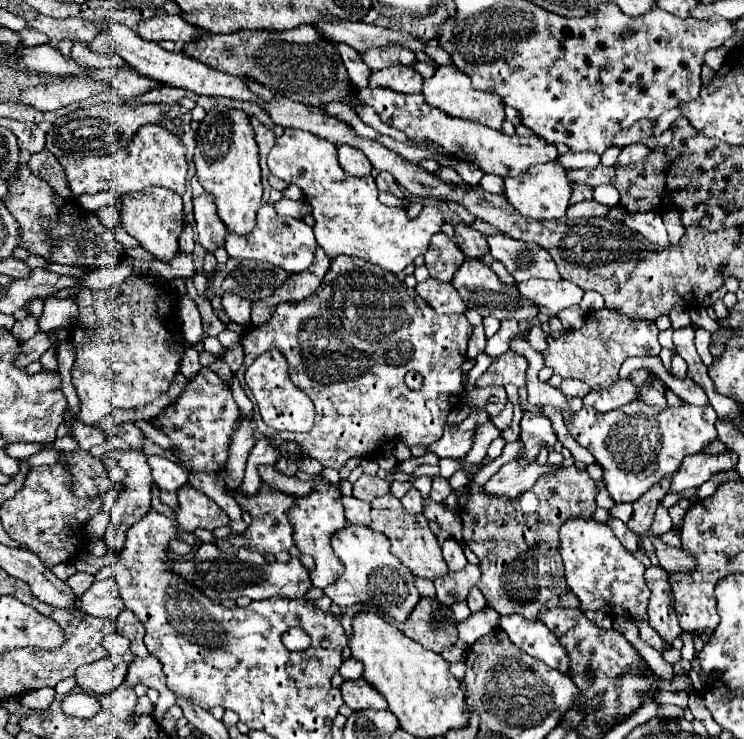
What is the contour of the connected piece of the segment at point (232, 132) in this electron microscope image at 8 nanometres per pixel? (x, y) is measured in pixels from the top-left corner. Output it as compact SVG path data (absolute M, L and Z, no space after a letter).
M215 106L201 120L195 138L195 168L203 188L215 196L217 214L229 232L247 234L255 228L255 214L261 206L259 146L249 116L237 108Z

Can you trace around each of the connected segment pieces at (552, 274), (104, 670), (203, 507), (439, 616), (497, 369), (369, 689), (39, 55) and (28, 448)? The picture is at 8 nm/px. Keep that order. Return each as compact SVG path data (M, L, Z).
M505 234L487 238L491 256L503 262L517 282L527 282L531 278L561 280L559 270L551 254L535 242L521 242Z
M107 656L93 664L79 666L79 670L75 672L75 680L85 692L107 694L123 684L125 674L127 674L125 660L121 656Z
M185 484L177 490L179 498L179 508L175 510L177 514L177 524L185 532L193 532L195 528L219 528L229 522L227 514L203 492L195 490L191 484Z
M421 598L421 602L403 624L403 634L437 654L455 646L459 636L453 612L439 600L431 598Z
M515 352L503 354L503 358L495 358L493 364L481 375L476 382L476 387L485 388L491 386L525 386L525 370L527 360Z
M363 678L345 680L341 686L341 694L345 704L355 712L365 708L375 708L375 710L387 708L387 702L383 702L383 696L373 686L369 686Z
M49 44L33 46L23 50L23 64L27 70L37 74L53 74L53 76L65 76L65 74L81 74L89 72L85 68L79 68L73 60L65 60L59 50L51 48Z
M7 444L5 446L5 452L11 456L11 458L17 458L17 460L21 460L21 458L27 458L27 456L33 456L33 454L37 454L39 452L39 444Z

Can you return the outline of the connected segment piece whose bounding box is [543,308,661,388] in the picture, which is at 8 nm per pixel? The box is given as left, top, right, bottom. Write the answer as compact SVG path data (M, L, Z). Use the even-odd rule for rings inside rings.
M603 308L599 312L593 312L587 316L583 328L579 330L569 330L565 332L561 338L553 340L551 336L547 336L549 340L549 348L543 352L545 356L545 366L551 366L555 370L555 374L563 376L563 378L577 378L585 384L589 384L591 388L599 388L599 386L611 386L611 382L615 382L615 378L619 378L619 368L621 364L631 358L631 356L659 356L661 352L661 344L657 340L657 326L655 322L637 322L637 320L629 320L627 316L621 316L609 308Z

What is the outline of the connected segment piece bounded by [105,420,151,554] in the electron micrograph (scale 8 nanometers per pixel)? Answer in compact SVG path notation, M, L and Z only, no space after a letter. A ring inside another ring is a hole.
M127 420L123 424L119 424L117 428L113 428L111 432L113 436L119 436L121 440L125 440L129 444L127 450L111 450L109 454L117 460L117 464L127 472L125 480L121 482L121 496L117 500L117 504L113 506L113 512L111 512L111 522L107 526L107 534L105 534L105 540L109 544L109 548L119 554L123 550L123 544L125 544L125 532L127 528L131 528L133 522L137 522L151 506L151 468L147 464L147 456L143 454L143 442L145 442L145 434L135 426L133 420Z

